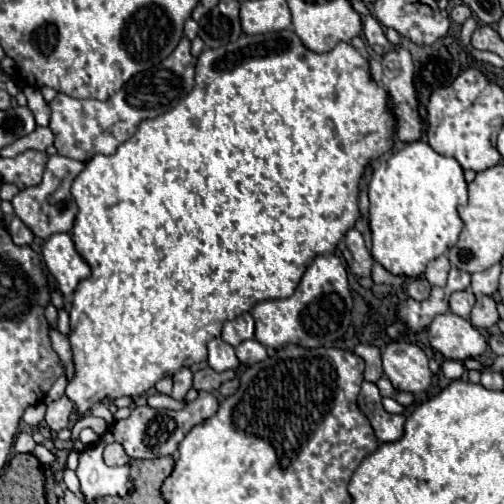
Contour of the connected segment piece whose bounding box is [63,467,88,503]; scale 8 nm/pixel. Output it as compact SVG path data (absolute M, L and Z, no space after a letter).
M66 467L63 472L63 480L64 480L64 483L66 484L67 488L69 490L71 490L72 492L74 492L74 494L78 498L82 499L86 503L88 502L85 500L85 498L80 490L80 483L79 483L79 480L74 471L72 471Z

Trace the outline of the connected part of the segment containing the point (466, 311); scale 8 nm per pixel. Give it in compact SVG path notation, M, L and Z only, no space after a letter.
M462 290L462 292L454 292L450 296L450 310L462 318L470 318L470 310L474 306L476 298L470 290Z

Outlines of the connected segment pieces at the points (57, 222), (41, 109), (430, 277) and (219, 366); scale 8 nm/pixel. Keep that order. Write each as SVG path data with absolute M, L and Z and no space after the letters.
M60 154L50 156L42 182L30 188L20 190L14 198L12 198L12 206L14 206L14 214L40 238L48 238L52 234L58 232L70 232L74 226L74 218L78 214L78 206L76 200L70 194L70 186L74 182L74 178L84 170L84 162L80 160L72 160Z
M28 86L28 88L24 88L24 94L26 94L26 98L28 98L28 108L30 108L32 114L36 116L36 124L48 126L48 122L50 122L50 118L48 118L48 116L50 116L50 106L48 106L48 102L44 100L44 96L40 94L40 90Z
M440 256L438 260L432 260L426 268L426 280L432 284L432 286L446 286L446 276L450 272L450 262L446 256Z
M214 338L208 342L208 364L216 372L236 370L240 366L240 362L234 354L234 348L230 344L226 344L222 338Z

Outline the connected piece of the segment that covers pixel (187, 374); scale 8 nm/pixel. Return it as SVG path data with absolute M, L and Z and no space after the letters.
M182 368L180 372L176 372L172 376L174 380L174 388L172 388L172 398L182 400L186 396L186 392L192 388L192 372L190 368Z

